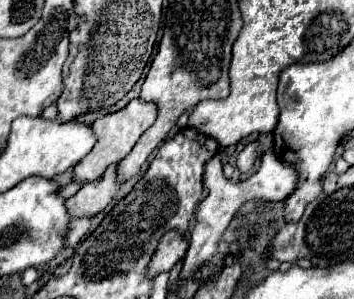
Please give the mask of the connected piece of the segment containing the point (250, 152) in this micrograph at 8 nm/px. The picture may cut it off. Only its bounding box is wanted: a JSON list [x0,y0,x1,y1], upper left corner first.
[235,142,259,172]

